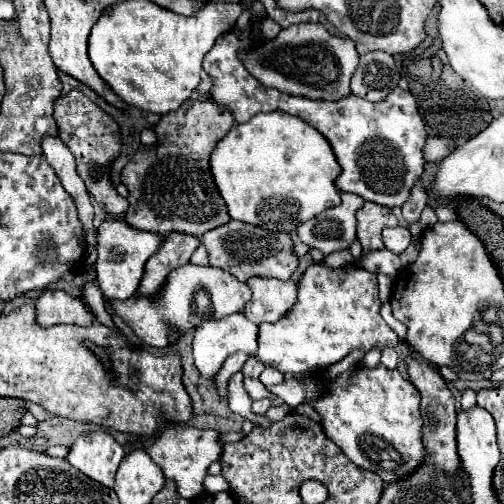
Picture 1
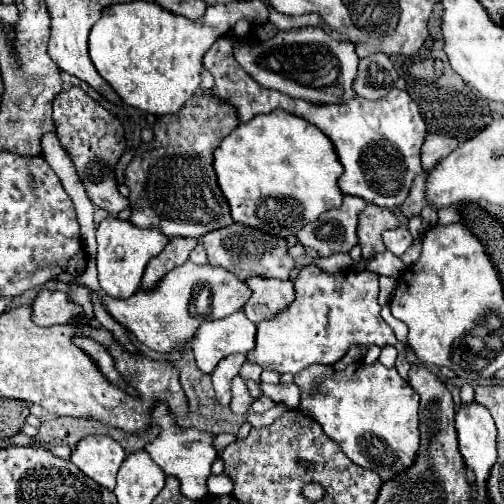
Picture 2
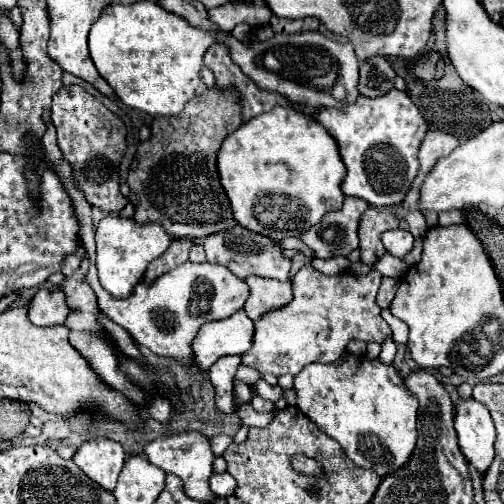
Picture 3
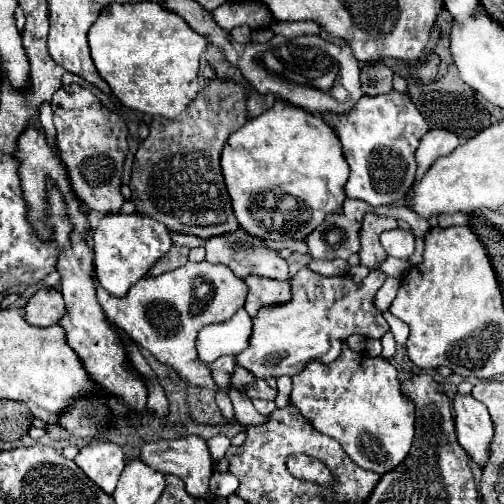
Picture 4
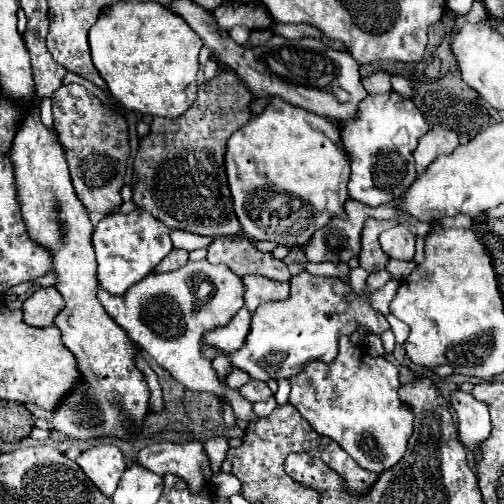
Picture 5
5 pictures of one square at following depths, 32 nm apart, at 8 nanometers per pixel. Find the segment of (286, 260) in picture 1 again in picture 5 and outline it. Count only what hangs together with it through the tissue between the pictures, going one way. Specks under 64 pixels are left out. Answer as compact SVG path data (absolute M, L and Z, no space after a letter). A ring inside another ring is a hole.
M246 238L244 240L216 240L208 246L206 260L210 264L226 264L234 274L260 274L270 280L288 282L292 274L282 260L276 260L268 252L258 252Z

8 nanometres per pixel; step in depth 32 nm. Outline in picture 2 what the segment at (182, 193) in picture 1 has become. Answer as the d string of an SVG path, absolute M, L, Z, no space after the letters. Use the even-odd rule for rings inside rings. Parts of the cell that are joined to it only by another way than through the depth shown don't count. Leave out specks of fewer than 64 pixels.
M214 92L196 94L178 114L172 116L160 116L152 128L154 140L140 144L136 150L130 166L126 168L126 186L130 188L130 208L132 216L130 222L140 228L160 228L168 238L172 236L190 236L190 238L202 238L208 232L214 232L218 228L230 226L234 220L230 216L230 206L220 192L218 178L214 172L214 150L220 146L220 142L240 124L238 110L232 102L226 98L222 100Z

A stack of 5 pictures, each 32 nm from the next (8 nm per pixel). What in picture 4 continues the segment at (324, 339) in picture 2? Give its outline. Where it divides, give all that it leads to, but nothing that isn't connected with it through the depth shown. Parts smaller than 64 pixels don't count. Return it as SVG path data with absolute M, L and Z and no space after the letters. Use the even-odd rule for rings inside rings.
M302 268L294 278L290 278L292 284L292 298L286 304L272 304L264 306L258 310L258 314L252 320L252 336L248 342L248 348L236 354L236 364L250 370L256 378L266 380L270 376L280 378L280 376L296 376L300 370L304 370L306 364L312 360L318 362L334 362L340 354L340 342L346 340L350 334L362 334L370 338L382 338L384 332L388 332L388 323L381 315L381 312L372 306L372 298L376 290L384 284L388 276L382 270L372 270L362 286L356 286L348 276L336 276L336 278L326 278L320 274L310 272L308 268Z

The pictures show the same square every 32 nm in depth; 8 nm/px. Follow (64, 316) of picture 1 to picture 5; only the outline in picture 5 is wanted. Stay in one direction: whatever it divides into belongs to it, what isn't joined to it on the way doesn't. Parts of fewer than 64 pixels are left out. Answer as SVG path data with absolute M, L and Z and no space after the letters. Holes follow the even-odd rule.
M38 288L30 298L24 300L22 312L28 326L52 326L56 312L64 306L62 296L56 288Z

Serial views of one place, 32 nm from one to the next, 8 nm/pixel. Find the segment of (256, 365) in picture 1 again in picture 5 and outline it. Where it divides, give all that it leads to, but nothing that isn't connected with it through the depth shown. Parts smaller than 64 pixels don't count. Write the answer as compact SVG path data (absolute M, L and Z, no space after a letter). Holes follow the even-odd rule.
M232 368L232 372L226 376L226 386L228 388L232 388L232 390L238 390L240 386L244 386L246 382L250 380L250 376L246 374L246 372L242 372L242 370L238 370L238 368Z

